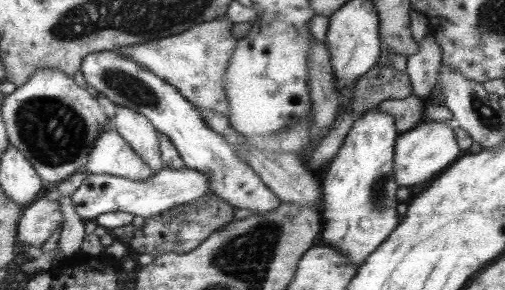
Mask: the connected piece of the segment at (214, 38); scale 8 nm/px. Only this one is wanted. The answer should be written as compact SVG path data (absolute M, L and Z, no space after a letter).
M225 17L214 18L210 22L191 26L190 29L174 36L116 49L151 74L171 83L196 108L210 109L226 117L228 96L224 78L232 53L235 52L236 44L239 44L239 40L231 35L233 24Z

